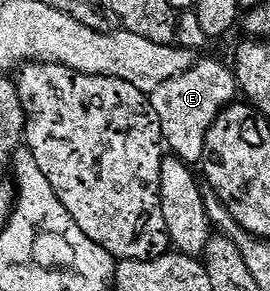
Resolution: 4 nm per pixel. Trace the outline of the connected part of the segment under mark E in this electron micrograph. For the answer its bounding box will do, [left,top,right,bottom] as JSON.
[149,58,239,165]

